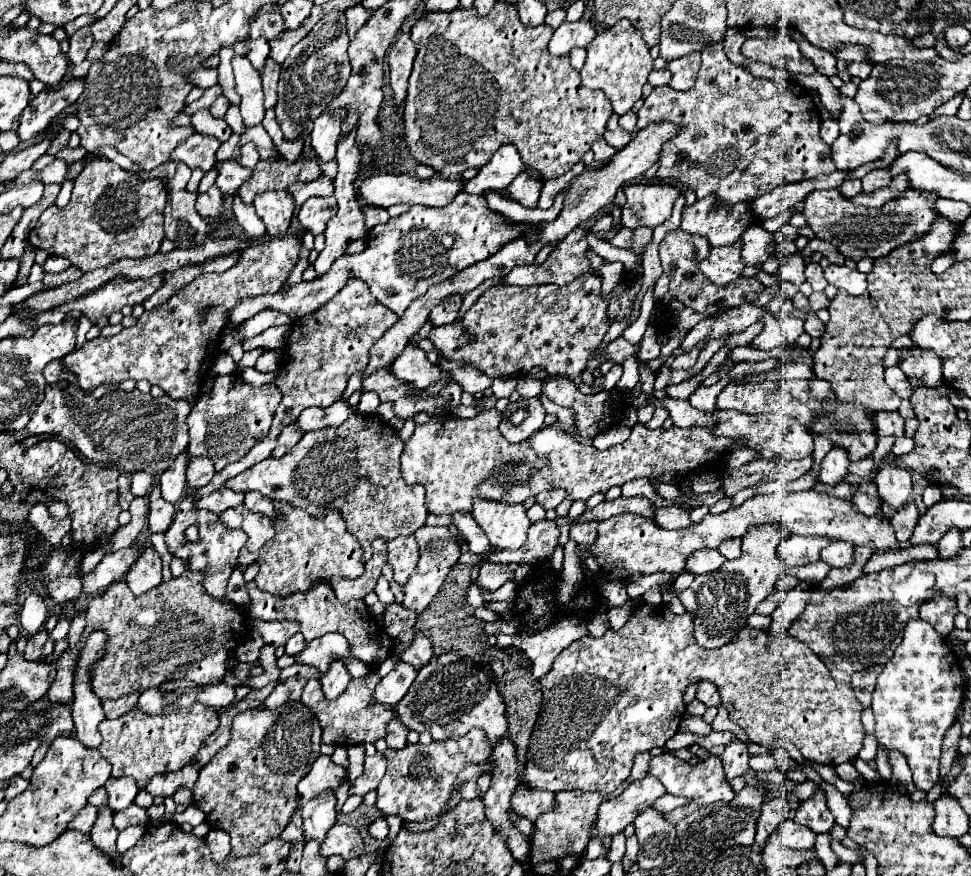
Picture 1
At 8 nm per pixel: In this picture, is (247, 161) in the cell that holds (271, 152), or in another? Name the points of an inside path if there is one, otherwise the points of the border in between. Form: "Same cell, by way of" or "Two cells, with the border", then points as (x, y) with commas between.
Two cells, with the border (242, 146), (249, 142), (254, 143), (257, 149), (259, 150), (259, 155), (261, 155), (261, 159)

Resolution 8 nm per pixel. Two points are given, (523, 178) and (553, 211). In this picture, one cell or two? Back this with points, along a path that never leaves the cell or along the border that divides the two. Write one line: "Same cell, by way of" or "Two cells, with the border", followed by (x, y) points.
Two cells, with the border (508, 196), (511, 199), (517, 201), (517, 203), (521, 203), (521, 205), (523, 205), (523, 207), (526, 207), (527, 209), (536, 208)

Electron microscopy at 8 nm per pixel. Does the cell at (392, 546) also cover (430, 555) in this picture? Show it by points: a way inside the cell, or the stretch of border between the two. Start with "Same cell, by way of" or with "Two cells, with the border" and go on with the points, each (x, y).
Two cells, with the border (404, 586), (407, 584), (409, 577), (415, 572), (419, 562), (420, 549), (414, 535)

